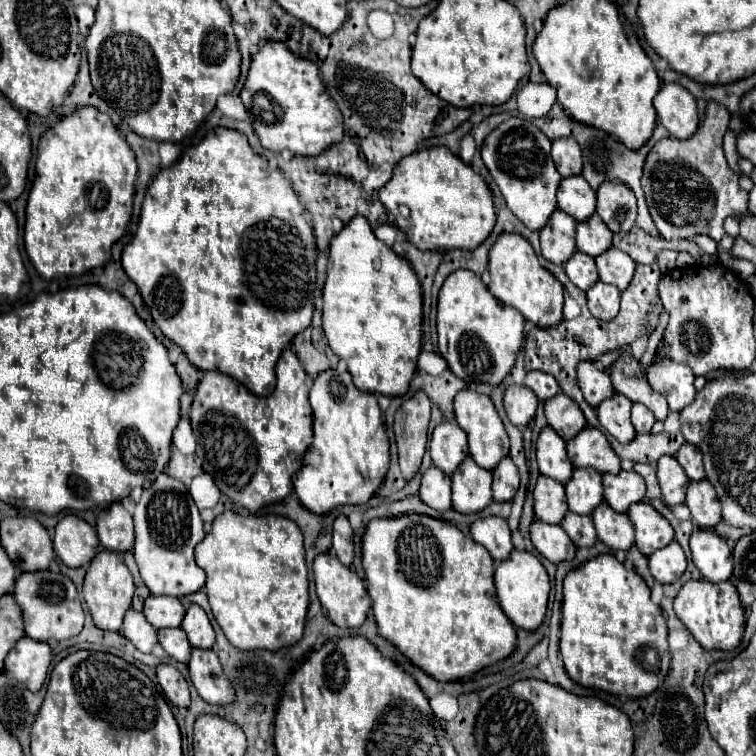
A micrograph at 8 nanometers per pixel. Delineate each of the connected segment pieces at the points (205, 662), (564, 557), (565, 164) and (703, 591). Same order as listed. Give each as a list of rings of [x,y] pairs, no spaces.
[[[194,648],[192,658],[188,662],[188,670],[190,670],[190,680],[204,702],[218,706],[234,704],[236,700],[234,686],[228,680],[228,676],[222,674],[224,670],[214,650]]]
[[[534,520],[530,526],[530,538],[532,538],[534,548],[546,560],[550,560],[554,564],[574,560],[576,544],[566,536],[566,532],[560,526]]]
[[[572,138],[552,140],[552,158],[562,178],[582,172],[582,152]]]
[[[692,580],[686,582],[680,594],[674,600],[676,616],[684,622],[684,626],[692,632],[698,644],[704,650],[732,650],[740,644],[744,634],[744,608],[738,600],[738,592],[734,584],[728,582],[708,582],[708,580]]]

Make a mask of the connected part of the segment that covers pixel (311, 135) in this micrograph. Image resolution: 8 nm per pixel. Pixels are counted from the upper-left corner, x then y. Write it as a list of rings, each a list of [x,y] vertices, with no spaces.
[[[266,42],[252,58],[248,80],[240,98],[250,114],[250,122],[260,138],[260,144],[272,152],[290,150],[296,156],[318,156],[344,136],[342,114],[330,100],[318,66],[310,60],[294,56],[286,44]]]

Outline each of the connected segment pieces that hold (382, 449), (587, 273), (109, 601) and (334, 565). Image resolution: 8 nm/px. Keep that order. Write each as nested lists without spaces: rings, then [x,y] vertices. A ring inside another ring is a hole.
[[[322,372],[312,390],[314,442],[306,452],[304,466],[294,476],[294,492],[300,504],[314,516],[326,516],[336,506],[366,504],[388,472],[388,434],[374,394],[360,392],[348,372]]]
[[[576,252],[566,264],[566,274],[568,278],[580,288],[580,290],[588,290],[592,288],[592,284],[598,282],[598,270],[596,270],[596,264],[594,264],[594,258],[582,254],[582,252]]]
[[[102,550],[90,562],[86,578],[84,578],[84,588],[82,588],[82,594],[84,594],[84,600],[88,604],[88,610],[90,610],[94,624],[106,632],[120,632],[124,614],[132,608],[134,590],[136,590],[136,586],[134,586],[130,570],[124,564],[124,558],[120,554]]]
[[[320,554],[314,560],[314,582],[318,598],[332,624],[340,628],[358,628],[364,624],[364,620],[372,610],[372,600],[364,588],[362,578],[354,570],[342,566],[342,562],[332,554]]]

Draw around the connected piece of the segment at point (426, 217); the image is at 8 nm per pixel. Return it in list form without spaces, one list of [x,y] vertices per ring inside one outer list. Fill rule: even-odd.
[[[436,146],[430,150],[416,152],[414,156],[406,156],[406,160],[402,160],[394,168],[394,176],[390,178],[390,182],[380,190],[380,200],[386,206],[386,210],[394,214],[398,228],[408,236],[408,240],[418,250],[440,250],[440,248],[442,250],[452,250],[452,248],[474,250],[478,248],[478,244],[482,244],[490,236],[496,224],[492,192],[486,186],[484,178],[444,146]],[[400,206],[406,206],[410,214],[402,216]]]

